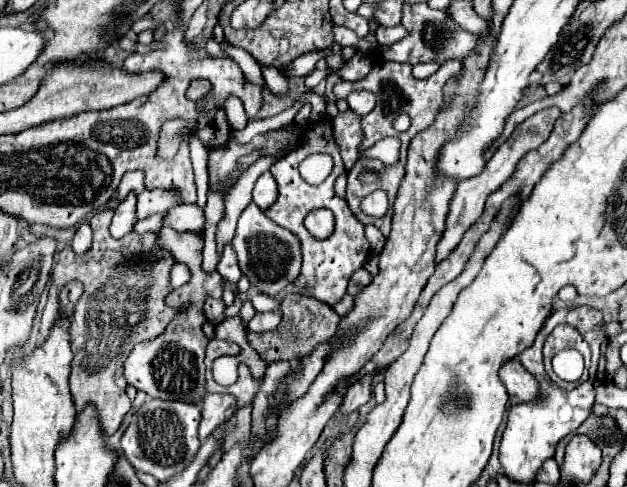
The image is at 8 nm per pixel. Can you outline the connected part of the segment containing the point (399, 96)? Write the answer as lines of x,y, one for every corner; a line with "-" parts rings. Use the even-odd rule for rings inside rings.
371,50
367,56
369,56
371,62
373,62
371,72
369,72
365,78
357,80
357,82
345,82
345,80
337,82
337,84
333,86
333,94
335,94
335,98
347,98
347,94
353,92
353,90
369,90
369,92
373,92
375,98
377,98
377,106
375,106
367,116
361,118
363,142
359,144
359,158
357,158
355,166
349,170
349,182
347,182
347,196
345,196
345,200
347,200
351,212
357,216
357,220
359,220
361,224
365,224
365,226
367,226
367,224
373,224
373,226
377,226
377,228
383,232
383,236
387,236
389,230
391,230
391,210
389,210
383,218
371,218
371,216
365,216
365,214
361,212
359,202
361,202
363,196
371,194
373,190
385,190
387,196
389,196
389,208
391,208
393,198
395,198
395,192
397,192
399,182
401,182
401,178
403,178
403,166
405,166
405,160
407,160
407,146
409,146
409,140
411,140
419,130
427,128
427,126
435,120
435,114
437,114
437,112
441,110
441,106
443,106
443,86
447,84
447,78
459,74
461,62
459,62
459,60
447,60
433,76
429,76
429,78
425,78
425,80
417,80
417,78
413,78
413,74
411,74
411,64
399,64
399,62
383,60
377,50
-
399,114
409,114
409,118
411,118
411,126
409,126
407,132
397,132
397,130
393,128
393,120
395,120
-
385,136
395,136
395,138
401,140
399,162
393,164
393,166
389,166
389,168
383,168
383,166
381,166
381,160
377,160
377,158
367,158
367,156
365,156
365,150
369,150
375,142
379,142
379,140
385,138
-
365,166
377,168
377,170
381,172
381,180
375,182
375,184
361,184
361,182
357,180
357,176
359,176
361,168
365,168

